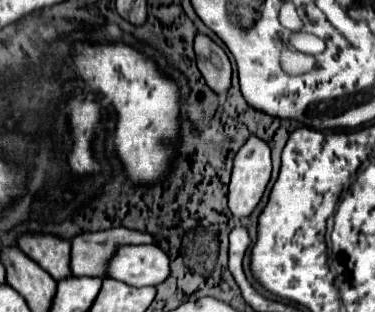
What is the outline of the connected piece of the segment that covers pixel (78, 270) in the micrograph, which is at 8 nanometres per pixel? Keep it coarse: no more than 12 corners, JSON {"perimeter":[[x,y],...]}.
{"perimeter":[[129,228],[71,238],[71,274],[101,276],[121,244],[153,244]]}

